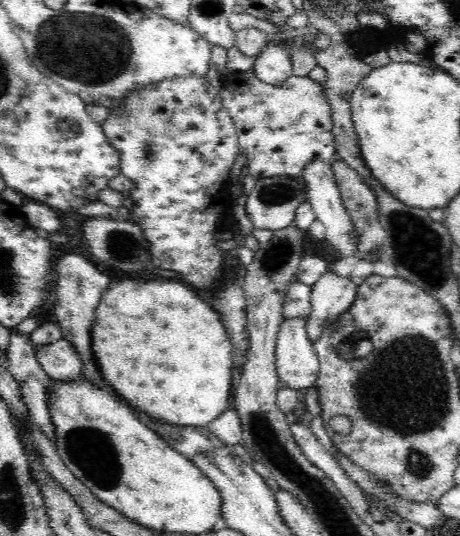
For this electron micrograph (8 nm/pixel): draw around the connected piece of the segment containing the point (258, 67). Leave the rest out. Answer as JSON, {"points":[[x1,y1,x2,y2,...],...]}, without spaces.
{"points":[[268,44,256,56,253,70,266,84,282,84,293,74,291,54,278,44]]}

